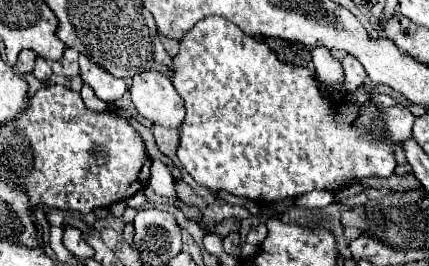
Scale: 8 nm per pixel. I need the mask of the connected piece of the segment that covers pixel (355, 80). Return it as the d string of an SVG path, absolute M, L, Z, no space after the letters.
M350 54L342 58L342 66L346 70L346 82L344 82L344 88L358 88L364 78L366 78L366 70L360 66L360 62L356 62Z

